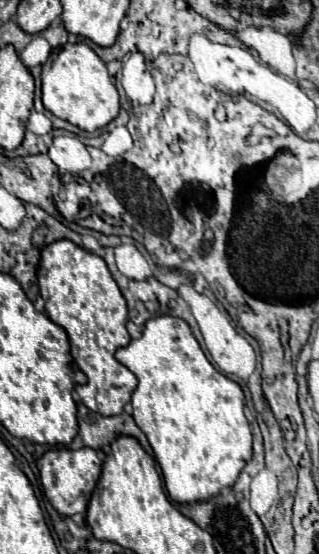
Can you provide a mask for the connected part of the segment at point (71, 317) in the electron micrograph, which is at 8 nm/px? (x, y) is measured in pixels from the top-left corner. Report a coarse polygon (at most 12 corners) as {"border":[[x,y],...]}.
{"border":[[70,240],[42,250],[38,286],[68,334],[76,394],[122,414],[138,382],[114,358],[128,306],[106,262]]}

